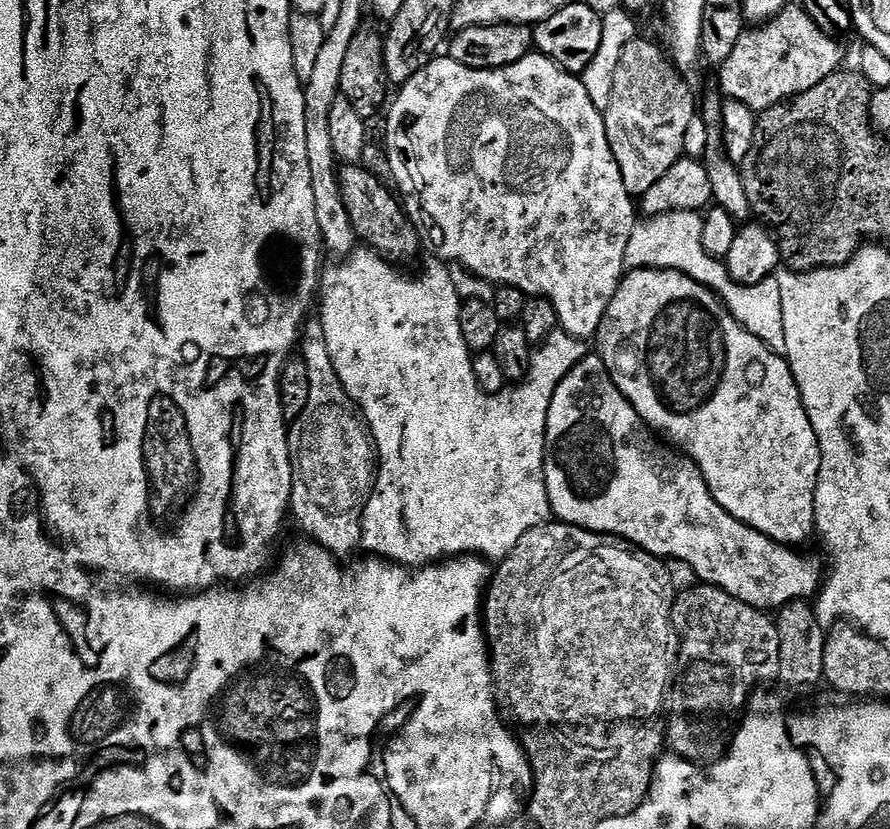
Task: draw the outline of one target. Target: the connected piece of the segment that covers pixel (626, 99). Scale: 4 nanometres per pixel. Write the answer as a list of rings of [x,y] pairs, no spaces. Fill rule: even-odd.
[[[637,38],[622,50],[622,58],[618,58],[618,70],[614,70],[614,90],[610,94],[610,106],[603,109],[604,125],[608,131],[610,150],[618,162],[618,170],[622,170],[622,182],[626,182],[626,190],[633,198],[646,194],[646,190],[654,187],[658,181],[684,156],[684,139],[690,122],[698,115],[698,100],[692,97],[692,88],[683,80],[681,69],[656,44]],[[624,136],[632,143],[636,153],[632,160],[624,153]]]

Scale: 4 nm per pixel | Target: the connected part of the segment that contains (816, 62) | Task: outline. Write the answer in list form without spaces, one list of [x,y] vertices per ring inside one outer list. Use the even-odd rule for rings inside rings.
[[[789,3],[777,16],[765,24],[749,27],[738,38],[738,46],[734,46],[730,58],[719,65],[719,91],[757,114],[765,112],[841,71],[844,52],[840,43],[837,37],[826,35],[799,3]]]

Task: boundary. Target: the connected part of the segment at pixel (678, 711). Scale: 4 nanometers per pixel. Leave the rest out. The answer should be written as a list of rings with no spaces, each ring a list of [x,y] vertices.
[[[701,583],[697,587],[679,593],[675,598],[677,600],[673,599],[671,601],[670,611],[672,613],[674,636],[678,641],[678,675],[675,677],[674,683],[670,688],[670,712],[672,708],[672,717],[668,720],[668,728],[666,727],[666,740],[670,748],[672,744],[671,751],[675,755],[683,756],[684,759],[692,761],[697,766],[708,766],[719,760],[727,752],[730,737],[733,735],[742,713],[749,707],[754,693],[759,689],[756,687],[759,684],[768,684],[771,680],[773,682],[777,679],[779,674],[779,632],[776,629],[775,619],[767,611],[755,608],[754,606],[746,606],[746,602],[738,602],[738,598],[734,598],[722,591],[722,589],[714,588],[710,584]]]

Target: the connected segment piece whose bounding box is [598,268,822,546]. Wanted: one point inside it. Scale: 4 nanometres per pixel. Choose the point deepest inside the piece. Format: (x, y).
(694, 374)

